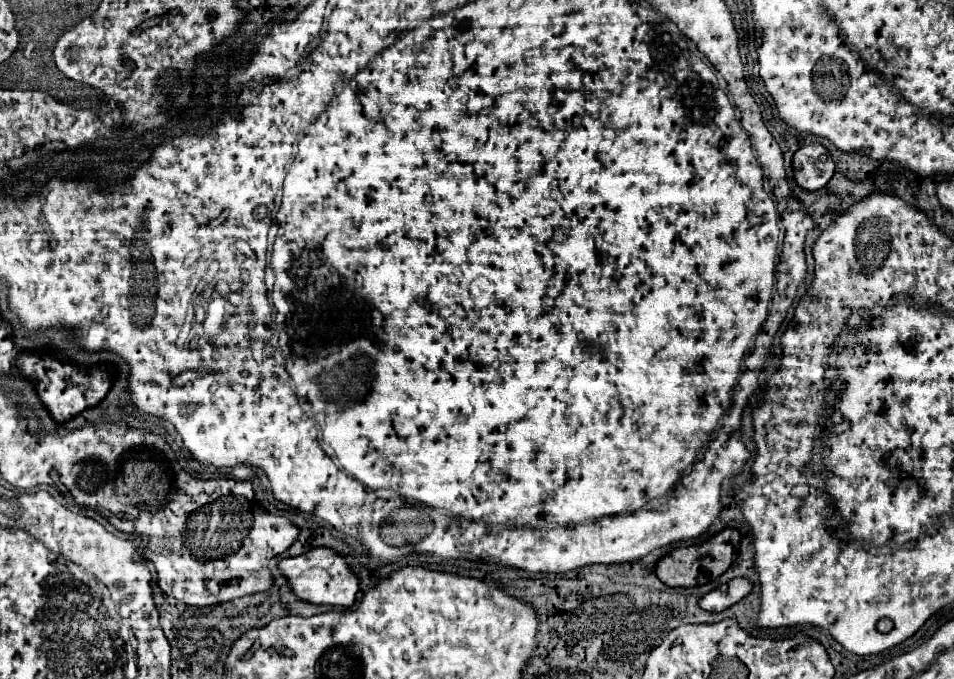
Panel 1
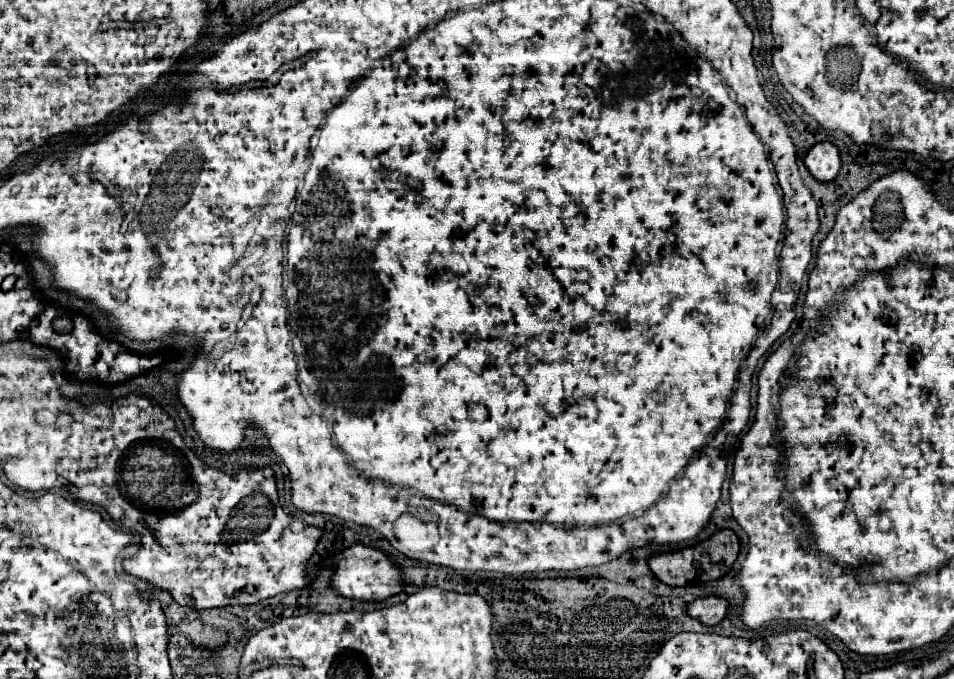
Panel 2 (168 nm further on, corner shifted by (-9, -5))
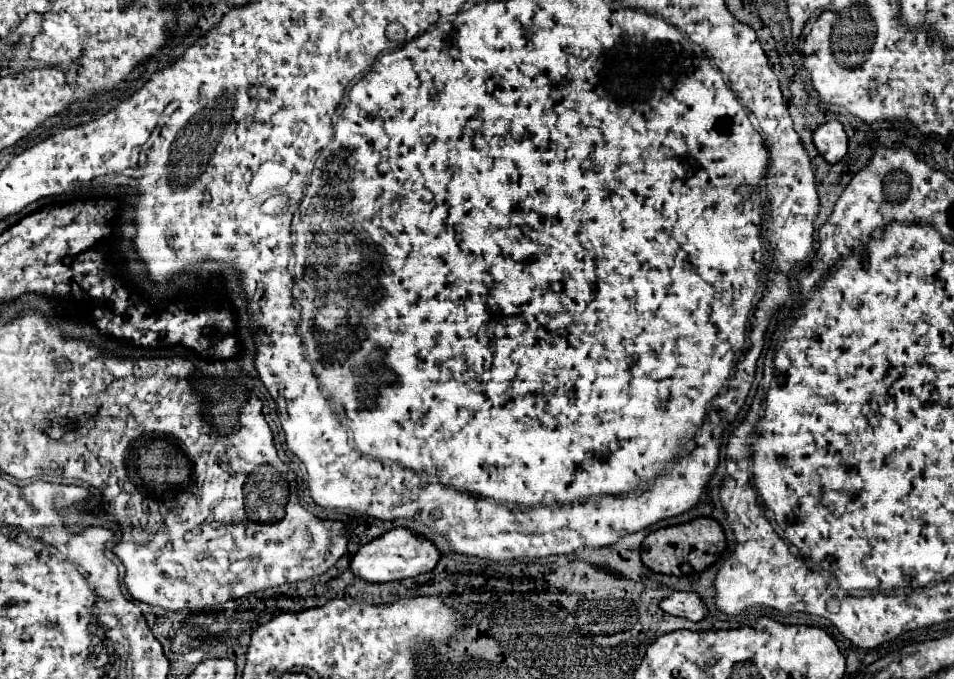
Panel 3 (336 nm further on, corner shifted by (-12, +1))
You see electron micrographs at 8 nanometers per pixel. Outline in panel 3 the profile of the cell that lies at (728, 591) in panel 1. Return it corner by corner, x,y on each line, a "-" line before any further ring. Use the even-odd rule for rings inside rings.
676,591
666,599
662,599
662,609
670,615
686,617
690,621
702,621
708,615
708,609
698,597
698,593
686,593
686,591

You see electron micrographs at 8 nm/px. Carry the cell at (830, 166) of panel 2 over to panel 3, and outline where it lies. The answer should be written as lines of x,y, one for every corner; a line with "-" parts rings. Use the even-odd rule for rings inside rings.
828,121
814,131
814,145
828,163
838,163
848,151
848,139
838,121

